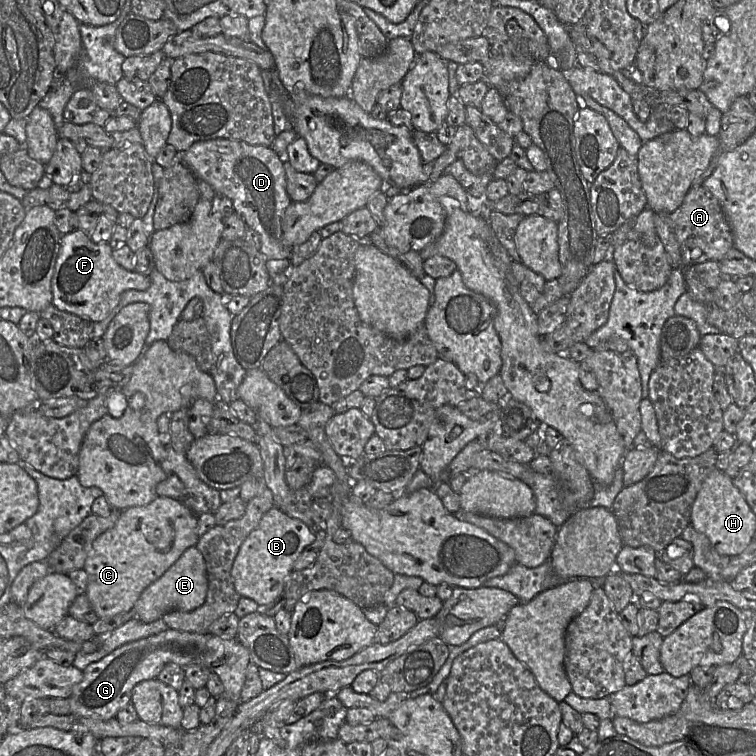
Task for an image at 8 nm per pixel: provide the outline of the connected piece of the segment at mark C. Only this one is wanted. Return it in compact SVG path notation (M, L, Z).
M156 497L145 506L123 510L115 525L98 536L86 558L83 569L88 575L85 594L99 619L130 611L142 592L159 579L191 546L199 541L198 515L170 497Z

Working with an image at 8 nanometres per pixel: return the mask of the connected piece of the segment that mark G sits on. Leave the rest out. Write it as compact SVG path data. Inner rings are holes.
M169 628L156 635L126 643L113 650L99 661L89 664L83 670L82 681L74 686L72 694L69 697L71 708L71 714L69 715L91 717L100 720L115 718L116 714L130 703L132 689L135 685L144 680L155 679L164 666L169 663L175 663L181 667L197 664L208 668L211 672L219 676L225 688L223 696L235 702L242 703L241 690L245 683L246 670L250 662L248 649L236 638L224 639L209 632L201 634Z

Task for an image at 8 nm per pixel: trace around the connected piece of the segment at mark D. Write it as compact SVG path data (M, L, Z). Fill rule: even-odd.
M212 139L195 142L187 151L179 152L181 160L196 176L207 182L216 193L224 194L231 199L236 212L260 236L259 251L269 259L289 259L291 250L283 245L282 219L285 210L290 206L290 199L286 190L286 177L280 156L271 147L251 145L234 139Z

